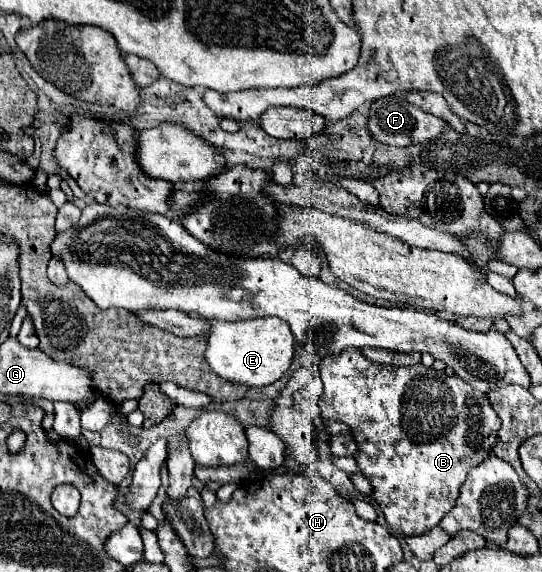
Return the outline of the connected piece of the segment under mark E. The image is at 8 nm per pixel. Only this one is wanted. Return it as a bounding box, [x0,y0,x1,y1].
[206,316,294,386]

